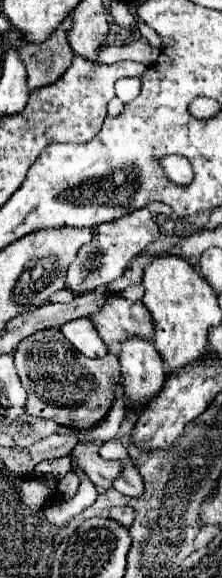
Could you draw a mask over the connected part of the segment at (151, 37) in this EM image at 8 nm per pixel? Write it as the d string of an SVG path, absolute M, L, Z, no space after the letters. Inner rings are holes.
M136 19L138 21L138 29L140 29L140 33L142 33L142 37L150 43L150 45L154 45L154 47L160 47L160 37L156 35L156 31L152 29L152 27L148 27L144 21L140 21L140 19Z

